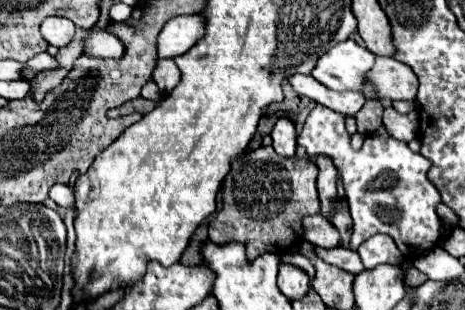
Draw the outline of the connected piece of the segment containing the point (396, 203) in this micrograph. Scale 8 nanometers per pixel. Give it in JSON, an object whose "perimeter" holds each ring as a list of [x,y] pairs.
{"perimeter":[[[316,105],[298,133],[298,145],[306,149],[308,157],[326,155],[332,159],[350,205],[354,231],[350,239],[352,249],[358,249],[362,241],[376,233],[390,235],[406,261],[414,261],[436,247],[436,241],[440,239],[440,217],[436,215],[440,197],[426,177],[430,161],[420,153],[410,151],[404,141],[392,139],[386,129],[380,127],[380,131],[368,135],[364,147],[356,151],[350,147],[344,117],[328,107]]]}

